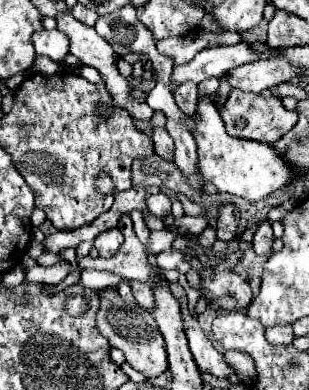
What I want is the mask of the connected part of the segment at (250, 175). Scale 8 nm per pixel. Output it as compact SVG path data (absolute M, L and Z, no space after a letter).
M198 97L198 115L198 127L192 129L190 117L188 127L198 143L198 173L202 177L202 183L214 183L218 191L256 201L268 197L270 193L282 189L292 181L292 169L284 161L280 161L280 155L268 143L228 135L216 111L216 105L212 105L208 99Z

